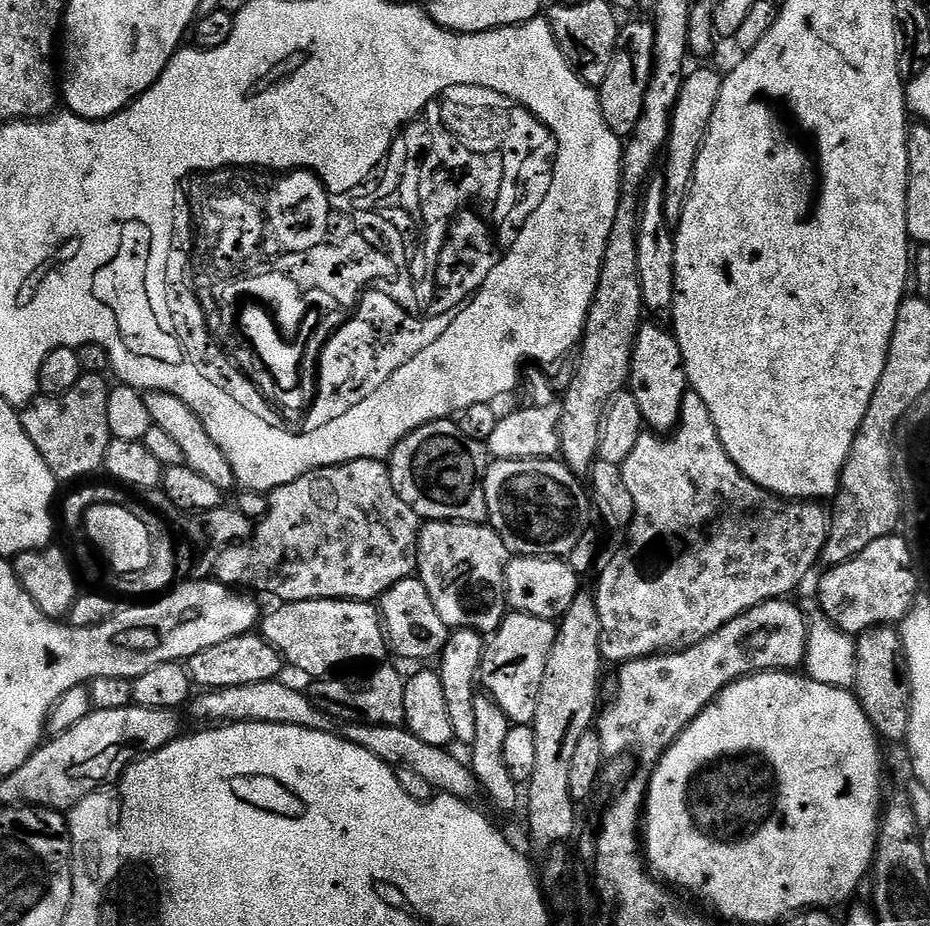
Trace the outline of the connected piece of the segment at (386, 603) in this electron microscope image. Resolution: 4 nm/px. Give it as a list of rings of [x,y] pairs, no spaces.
[[[409,578],[398,582],[384,593],[378,601],[380,618],[384,622],[384,630],[390,641],[390,648],[393,653],[397,652],[404,660],[428,660],[439,657],[444,651],[446,642],[450,635],[450,629],[446,622],[442,622],[442,617],[438,615],[438,610],[434,610],[434,602],[426,590],[426,586],[419,578]]]

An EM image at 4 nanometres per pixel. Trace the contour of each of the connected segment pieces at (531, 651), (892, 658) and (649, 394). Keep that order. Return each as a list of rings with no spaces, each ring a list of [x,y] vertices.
[[[513,611],[504,617],[499,628],[491,633],[486,644],[484,661],[480,664],[478,684],[504,711],[513,725],[531,725],[538,710],[538,694],[546,674],[550,650],[554,650],[557,625],[551,620],[534,618],[525,612]]]
[[[878,624],[874,628],[855,637],[856,642],[856,683],[854,695],[864,708],[866,718],[876,730],[881,741],[903,741],[910,726],[910,710],[912,709],[912,687],[908,684],[908,659],[904,656],[904,639],[900,637],[900,628],[891,624]]]
[[[641,323],[632,347],[627,382],[627,387],[634,394],[634,398],[638,398],[638,410],[642,410],[645,425],[652,430],[668,430],[675,425],[680,415],[682,398],[690,391],[682,350],[675,335],[665,328],[660,324]]]

